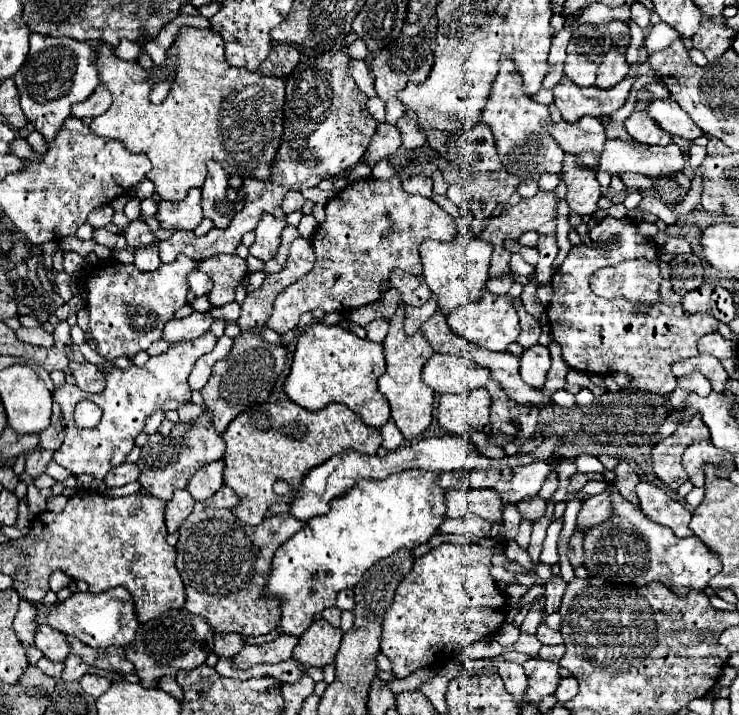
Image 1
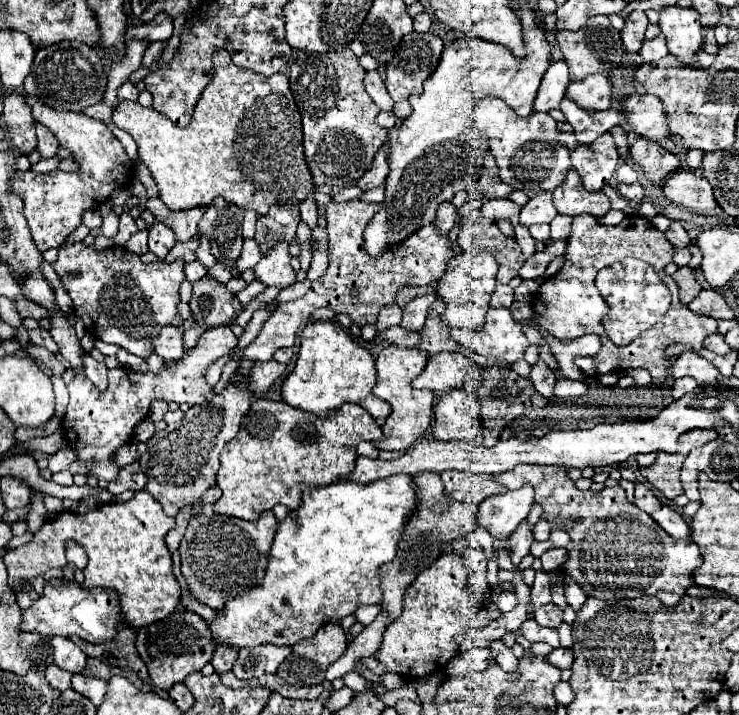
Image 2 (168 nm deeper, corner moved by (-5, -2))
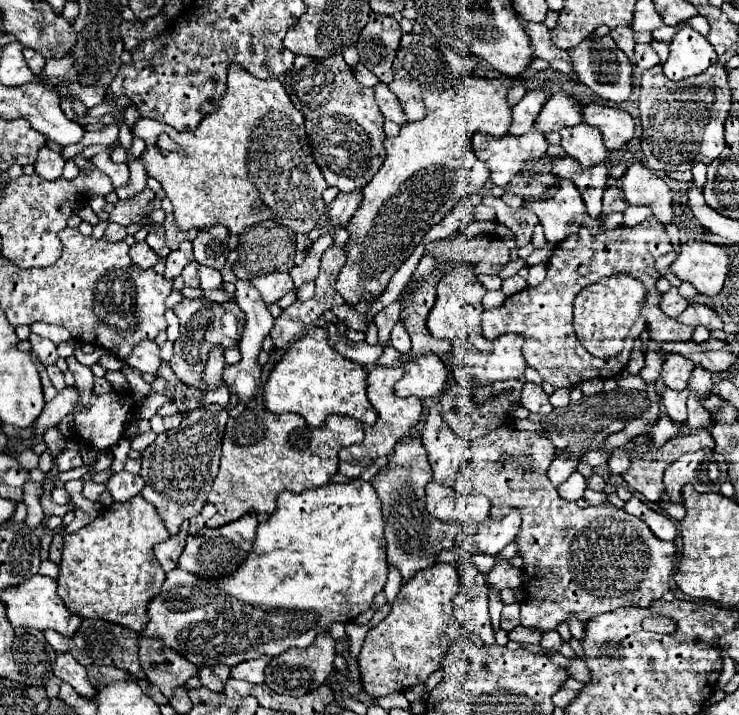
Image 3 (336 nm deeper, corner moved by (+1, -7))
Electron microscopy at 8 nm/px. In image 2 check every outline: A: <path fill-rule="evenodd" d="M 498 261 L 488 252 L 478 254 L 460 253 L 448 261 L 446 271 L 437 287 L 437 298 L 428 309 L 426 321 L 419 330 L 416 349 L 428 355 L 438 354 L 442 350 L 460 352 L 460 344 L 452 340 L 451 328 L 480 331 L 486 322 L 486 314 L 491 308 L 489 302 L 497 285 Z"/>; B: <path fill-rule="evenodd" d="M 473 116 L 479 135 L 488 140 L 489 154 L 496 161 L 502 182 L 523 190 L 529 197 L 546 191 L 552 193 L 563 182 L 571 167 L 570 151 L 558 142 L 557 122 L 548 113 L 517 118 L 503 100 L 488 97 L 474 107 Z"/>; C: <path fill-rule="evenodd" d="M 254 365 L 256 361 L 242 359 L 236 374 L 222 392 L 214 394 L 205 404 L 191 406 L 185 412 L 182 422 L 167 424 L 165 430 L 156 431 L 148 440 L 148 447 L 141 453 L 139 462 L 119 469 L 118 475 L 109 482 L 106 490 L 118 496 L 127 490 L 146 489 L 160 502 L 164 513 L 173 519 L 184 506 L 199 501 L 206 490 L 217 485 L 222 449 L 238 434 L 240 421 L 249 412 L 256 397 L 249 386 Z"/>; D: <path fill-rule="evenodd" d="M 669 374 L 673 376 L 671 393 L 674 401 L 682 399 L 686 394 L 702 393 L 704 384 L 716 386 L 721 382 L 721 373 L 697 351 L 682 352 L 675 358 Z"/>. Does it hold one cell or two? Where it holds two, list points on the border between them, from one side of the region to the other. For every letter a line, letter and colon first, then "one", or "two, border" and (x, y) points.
A: two, border (437, 297), (439, 296), (444, 304), (440, 316), (441, 321), (450, 328)
B: one
C: two, border (139, 462), (141, 471), (147, 480), (145, 488)
D: two, border (675, 379), (689, 376), (701, 388)

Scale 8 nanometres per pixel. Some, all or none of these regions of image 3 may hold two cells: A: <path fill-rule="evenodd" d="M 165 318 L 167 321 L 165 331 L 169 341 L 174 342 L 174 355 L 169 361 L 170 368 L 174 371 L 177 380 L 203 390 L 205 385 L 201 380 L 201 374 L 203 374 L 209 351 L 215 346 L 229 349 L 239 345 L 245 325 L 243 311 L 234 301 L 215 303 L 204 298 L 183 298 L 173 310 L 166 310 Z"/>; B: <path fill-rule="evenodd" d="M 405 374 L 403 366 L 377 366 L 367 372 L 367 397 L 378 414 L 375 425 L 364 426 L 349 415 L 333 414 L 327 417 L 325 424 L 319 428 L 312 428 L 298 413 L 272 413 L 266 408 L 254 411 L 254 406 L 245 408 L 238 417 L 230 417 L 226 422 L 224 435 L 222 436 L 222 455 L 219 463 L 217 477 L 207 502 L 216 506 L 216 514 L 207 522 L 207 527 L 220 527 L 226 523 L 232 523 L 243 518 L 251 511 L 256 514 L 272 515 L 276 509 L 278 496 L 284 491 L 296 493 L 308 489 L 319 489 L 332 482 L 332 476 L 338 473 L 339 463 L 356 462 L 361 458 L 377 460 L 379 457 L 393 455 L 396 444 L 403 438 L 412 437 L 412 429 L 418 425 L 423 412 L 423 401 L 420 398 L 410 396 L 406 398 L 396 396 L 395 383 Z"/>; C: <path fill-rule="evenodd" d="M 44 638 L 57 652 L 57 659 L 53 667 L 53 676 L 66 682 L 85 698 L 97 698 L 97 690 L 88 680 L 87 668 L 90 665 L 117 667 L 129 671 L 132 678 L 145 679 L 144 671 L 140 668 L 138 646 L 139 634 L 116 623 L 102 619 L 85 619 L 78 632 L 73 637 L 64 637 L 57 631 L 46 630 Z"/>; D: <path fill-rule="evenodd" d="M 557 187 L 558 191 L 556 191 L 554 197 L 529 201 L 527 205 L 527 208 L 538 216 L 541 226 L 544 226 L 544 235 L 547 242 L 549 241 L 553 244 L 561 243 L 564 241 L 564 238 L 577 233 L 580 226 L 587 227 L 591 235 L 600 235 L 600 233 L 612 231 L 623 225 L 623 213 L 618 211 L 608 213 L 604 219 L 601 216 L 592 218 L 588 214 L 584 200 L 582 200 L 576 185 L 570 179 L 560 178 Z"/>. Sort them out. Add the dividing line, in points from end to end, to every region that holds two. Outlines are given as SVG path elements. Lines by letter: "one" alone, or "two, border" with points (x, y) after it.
A: two, border (173, 309), (173, 312), (179, 319), (178, 335), (175, 342)
B: two, border (365, 426), (364, 434), (359, 443), (344, 446), (338, 452), (337, 457), (340, 461)
C: two, border (57, 653), (70, 653), (86, 668)
D: one

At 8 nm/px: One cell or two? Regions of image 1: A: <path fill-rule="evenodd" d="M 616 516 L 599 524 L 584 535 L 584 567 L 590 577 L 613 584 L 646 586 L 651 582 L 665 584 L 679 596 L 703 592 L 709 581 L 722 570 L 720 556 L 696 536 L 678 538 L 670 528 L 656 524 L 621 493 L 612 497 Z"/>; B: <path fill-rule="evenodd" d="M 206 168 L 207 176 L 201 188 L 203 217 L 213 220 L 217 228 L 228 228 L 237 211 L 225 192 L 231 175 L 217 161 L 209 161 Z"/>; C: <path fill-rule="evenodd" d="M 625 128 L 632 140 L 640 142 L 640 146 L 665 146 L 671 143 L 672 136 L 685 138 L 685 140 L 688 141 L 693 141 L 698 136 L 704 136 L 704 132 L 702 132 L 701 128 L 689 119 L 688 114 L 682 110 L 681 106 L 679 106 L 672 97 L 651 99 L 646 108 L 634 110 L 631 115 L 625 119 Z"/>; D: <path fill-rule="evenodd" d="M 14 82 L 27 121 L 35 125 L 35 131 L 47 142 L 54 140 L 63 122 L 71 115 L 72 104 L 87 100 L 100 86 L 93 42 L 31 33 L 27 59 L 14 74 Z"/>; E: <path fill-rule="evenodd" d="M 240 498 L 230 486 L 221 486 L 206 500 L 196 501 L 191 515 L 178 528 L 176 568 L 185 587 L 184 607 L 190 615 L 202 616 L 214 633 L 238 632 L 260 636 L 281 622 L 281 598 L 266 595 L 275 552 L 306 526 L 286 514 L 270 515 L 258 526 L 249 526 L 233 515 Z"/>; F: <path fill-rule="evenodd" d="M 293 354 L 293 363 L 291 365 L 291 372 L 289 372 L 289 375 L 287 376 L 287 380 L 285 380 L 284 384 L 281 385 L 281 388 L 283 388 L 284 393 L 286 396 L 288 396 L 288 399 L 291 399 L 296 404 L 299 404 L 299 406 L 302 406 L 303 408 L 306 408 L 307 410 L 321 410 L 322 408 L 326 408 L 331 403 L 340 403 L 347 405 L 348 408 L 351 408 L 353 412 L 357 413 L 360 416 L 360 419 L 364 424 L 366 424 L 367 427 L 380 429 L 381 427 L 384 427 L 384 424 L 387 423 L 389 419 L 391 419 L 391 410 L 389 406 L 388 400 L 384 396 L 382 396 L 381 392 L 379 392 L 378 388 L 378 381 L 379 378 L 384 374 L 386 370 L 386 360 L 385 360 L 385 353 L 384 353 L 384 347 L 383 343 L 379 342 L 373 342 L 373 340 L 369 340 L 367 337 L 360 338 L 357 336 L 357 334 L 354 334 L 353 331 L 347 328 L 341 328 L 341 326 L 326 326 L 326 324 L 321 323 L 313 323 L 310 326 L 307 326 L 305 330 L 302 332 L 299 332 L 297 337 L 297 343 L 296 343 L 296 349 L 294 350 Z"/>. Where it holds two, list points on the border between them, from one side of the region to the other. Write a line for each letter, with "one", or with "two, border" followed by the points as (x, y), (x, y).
A: one
B: one
C: two, border (646, 108), (646, 111), (671, 136)
D: one
E: one
F: one

